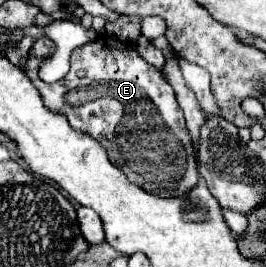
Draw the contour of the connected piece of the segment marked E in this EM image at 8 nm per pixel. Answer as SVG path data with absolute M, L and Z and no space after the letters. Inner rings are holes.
M99 35L95 41L89 41L73 51L71 71L61 81L47 85L39 79L37 69L39 69L39 63L43 61L43 57L47 57L55 49L55 45L51 39L39 37L29 51L29 59L27 59L23 71L31 79L31 83L41 91L45 105L53 111L65 113L71 127L85 131L85 133L93 135L97 141L101 141L101 145L109 153L109 159L113 161L113 165L117 165L127 175L127 179L131 183L137 183L145 191L155 193L159 197L185 195L187 191L191 191L197 185L199 173L197 173L197 165L195 165L191 137L185 127L183 111L175 99L173 87L165 81L163 73L159 69L155 69L153 65L149 65L133 47L135 47L133 43L123 43L117 37Z

